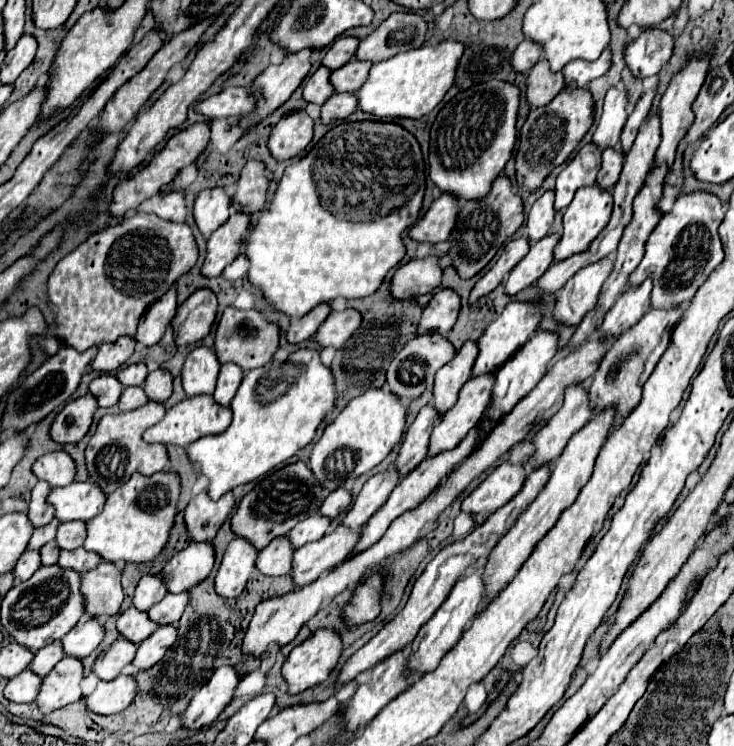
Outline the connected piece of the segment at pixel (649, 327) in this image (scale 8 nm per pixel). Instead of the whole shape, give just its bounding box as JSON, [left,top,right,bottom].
[591,305,685,423]

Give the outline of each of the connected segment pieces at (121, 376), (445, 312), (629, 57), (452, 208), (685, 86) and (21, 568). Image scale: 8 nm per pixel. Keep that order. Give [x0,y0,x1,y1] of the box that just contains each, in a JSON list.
[[117,363,147,385],[417,289,461,335],[625,27,673,77],[409,193,459,243],[655,57,709,167],[13,549,41,581]]

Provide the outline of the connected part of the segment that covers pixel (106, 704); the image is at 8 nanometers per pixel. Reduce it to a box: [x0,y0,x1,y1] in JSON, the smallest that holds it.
[87,675,137,715]

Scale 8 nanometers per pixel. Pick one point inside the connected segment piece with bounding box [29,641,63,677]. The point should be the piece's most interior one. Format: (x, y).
(46, 658)

